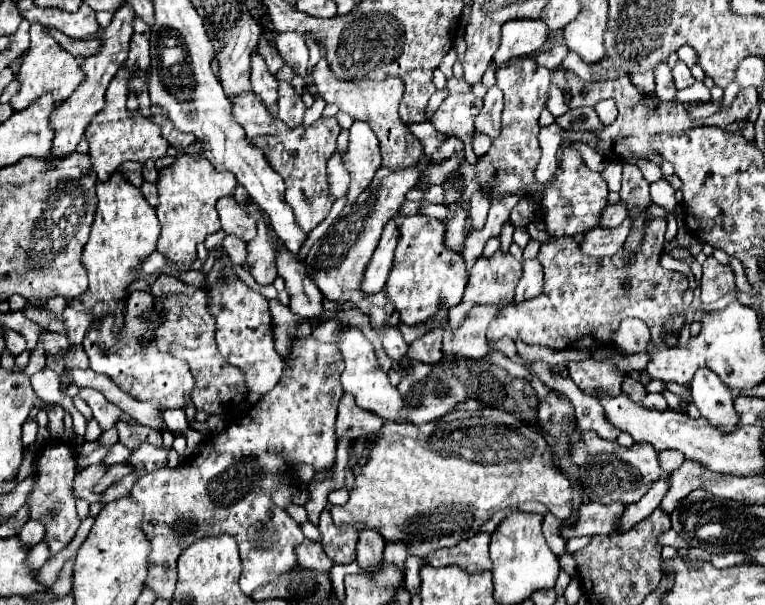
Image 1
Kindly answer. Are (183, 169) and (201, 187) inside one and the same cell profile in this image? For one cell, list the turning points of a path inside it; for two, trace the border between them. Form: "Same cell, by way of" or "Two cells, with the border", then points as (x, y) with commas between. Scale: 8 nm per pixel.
Same cell, by way of (192, 177)

